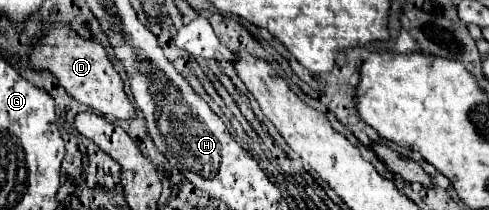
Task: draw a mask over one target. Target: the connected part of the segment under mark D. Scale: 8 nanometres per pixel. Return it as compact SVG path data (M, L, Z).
M50 24L46 36L36 46L30 60L36 68L50 70L74 100L94 108L98 114L106 116L108 120L134 118L136 110L130 104L130 100L126 98L122 80L120 80L118 72L112 68L112 64L108 62L104 48L96 42L82 40L74 30L70 30L70 26Z

